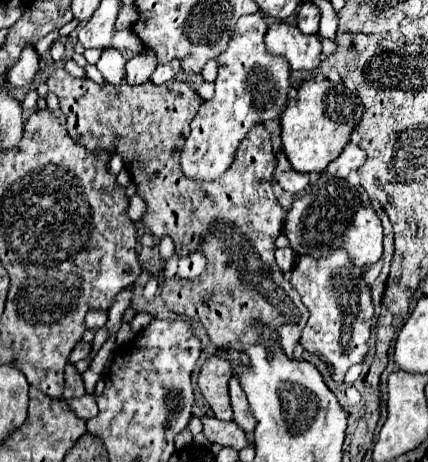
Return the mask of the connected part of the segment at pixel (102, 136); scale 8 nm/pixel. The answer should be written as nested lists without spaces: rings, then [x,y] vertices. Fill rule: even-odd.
[[[64,68],[54,70],[46,80],[50,92],[54,92],[60,100],[60,108],[68,118],[68,134],[84,144],[90,152],[94,150],[108,150],[114,154],[122,154],[124,166],[130,172],[132,180],[138,186],[138,194],[146,200],[148,210],[144,214],[144,226],[158,238],[170,236],[176,246],[176,254],[192,254],[202,252],[206,256],[204,272],[194,280],[166,280],[162,288],[162,300],[166,306],[178,314],[192,320],[198,320],[206,326],[206,332],[218,348],[224,348],[232,342],[244,344],[260,344],[262,342],[262,328],[270,328],[272,334],[278,338],[282,352],[288,358],[292,356],[294,346],[300,340],[304,324],[308,320],[308,310],[300,302],[298,292],[292,288],[290,282],[284,280],[284,274],[276,266],[274,250],[276,238],[280,236],[280,228],[286,216],[286,210],[278,204],[272,192],[272,172],[276,164],[276,156],[272,152],[272,142],[266,128],[254,128],[234,158],[234,164],[220,176],[220,180],[212,182],[198,182],[184,176],[180,168],[180,152],[184,148],[184,140],[190,132],[190,120],[198,112],[202,100],[194,94],[194,90],[178,80],[170,80],[168,84],[154,86],[146,82],[142,86],[128,86],[124,84],[116,90],[112,84],[98,86],[92,80],[74,78]]]

